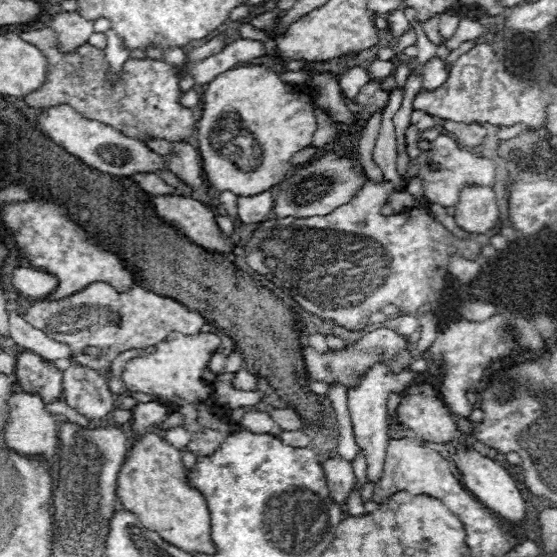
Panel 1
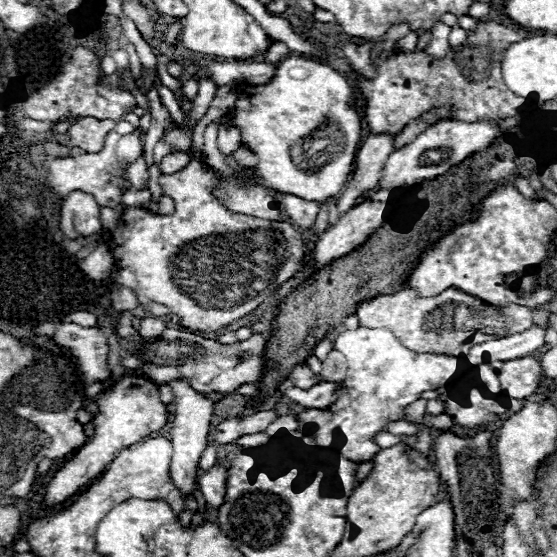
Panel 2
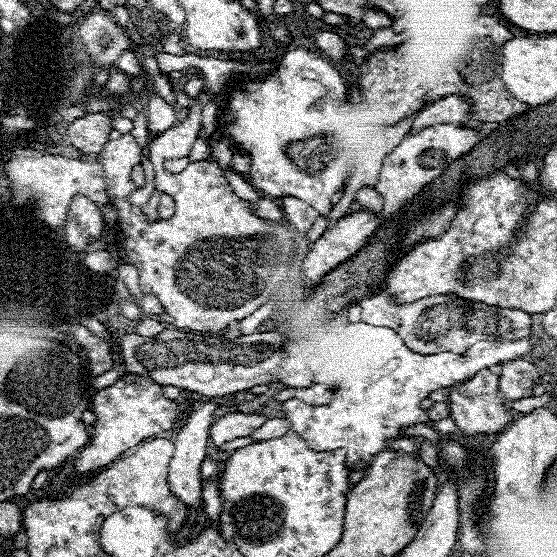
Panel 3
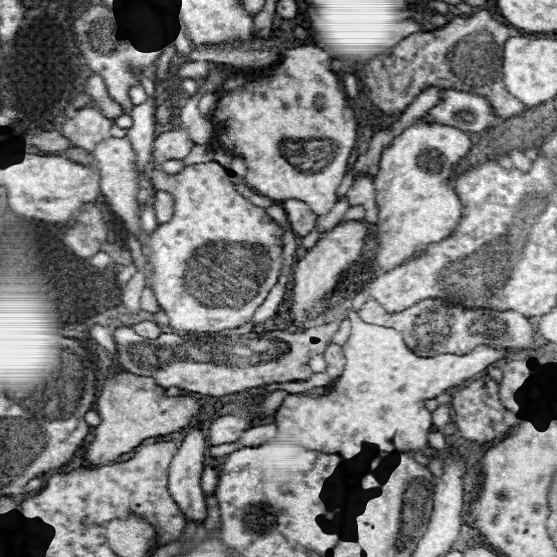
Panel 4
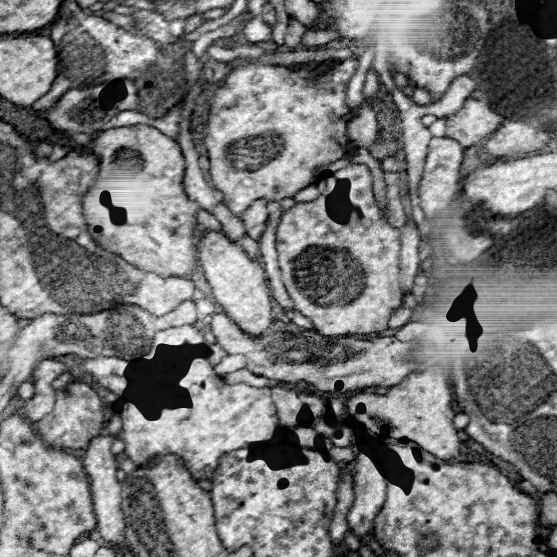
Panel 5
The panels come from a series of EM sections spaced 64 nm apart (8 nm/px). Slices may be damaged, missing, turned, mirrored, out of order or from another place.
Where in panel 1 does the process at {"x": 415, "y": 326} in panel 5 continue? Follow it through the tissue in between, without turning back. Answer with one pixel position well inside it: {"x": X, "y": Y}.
{"x": 404, "y": 325}

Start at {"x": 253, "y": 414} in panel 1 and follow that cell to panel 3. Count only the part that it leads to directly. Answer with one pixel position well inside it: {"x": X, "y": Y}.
{"x": 275, "y": 428}

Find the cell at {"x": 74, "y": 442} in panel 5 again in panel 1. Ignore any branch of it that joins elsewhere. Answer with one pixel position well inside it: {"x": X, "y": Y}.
{"x": 87, "y": 393}

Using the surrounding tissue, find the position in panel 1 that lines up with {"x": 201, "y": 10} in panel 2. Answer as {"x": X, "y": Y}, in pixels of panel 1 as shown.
{"x": 355, "y": 10}

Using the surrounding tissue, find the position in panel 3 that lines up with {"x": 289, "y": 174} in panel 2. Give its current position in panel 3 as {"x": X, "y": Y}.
{"x": 289, "y": 174}

